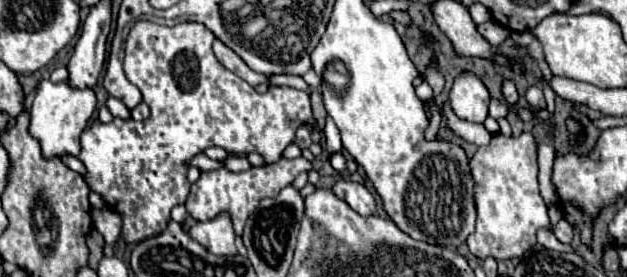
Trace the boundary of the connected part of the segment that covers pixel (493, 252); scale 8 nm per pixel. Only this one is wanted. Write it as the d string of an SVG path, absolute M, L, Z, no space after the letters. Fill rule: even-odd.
M525 130L517 138L507 138L503 134L493 134L491 142L487 146L479 146L475 156L471 158L471 170L473 178L477 182L475 186L475 204L477 204L477 228L467 238L467 246L471 254L485 260L487 256L493 256L495 260L509 260L509 258L521 258L523 252L529 252L537 244L537 230L549 228L551 220L547 214L547 204L539 192L537 182L537 144L531 134L531 130Z

